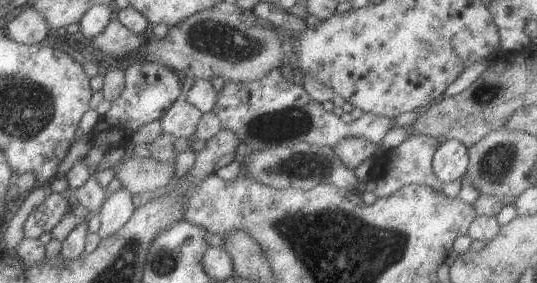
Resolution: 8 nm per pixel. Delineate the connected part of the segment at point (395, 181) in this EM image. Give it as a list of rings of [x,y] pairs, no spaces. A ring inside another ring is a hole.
[[[413,135],[397,148],[390,149],[374,159],[370,171],[369,184],[377,197],[391,196],[405,185],[420,184],[435,188],[447,196],[455,198],[461,192],[459,181],[442,181],[435,172],[433,161],[440,144],[436,138]]]

